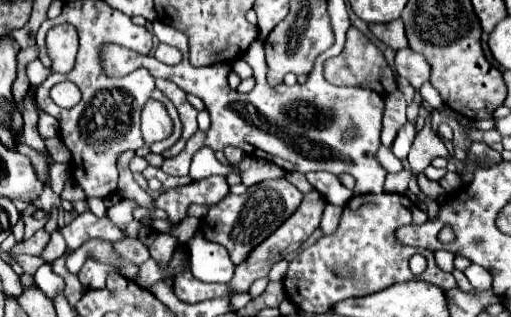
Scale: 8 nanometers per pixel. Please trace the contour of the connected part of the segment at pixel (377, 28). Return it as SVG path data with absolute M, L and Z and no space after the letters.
M395 19L391 23L377 23L377 25L373 23L373 25L369 25L369 29L379 41L383 41L385 45L389 45L395 51L407 45L407 37L405 37L405 29L403 29L401 19Z

